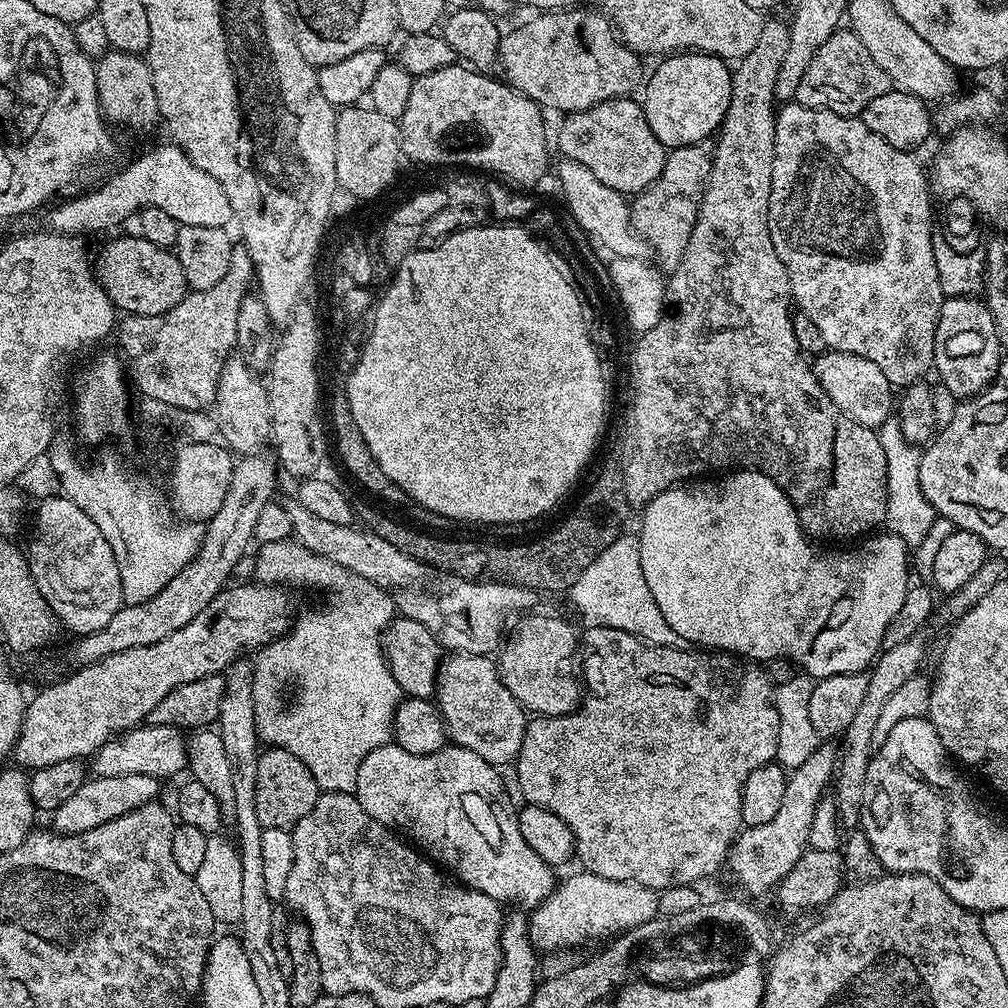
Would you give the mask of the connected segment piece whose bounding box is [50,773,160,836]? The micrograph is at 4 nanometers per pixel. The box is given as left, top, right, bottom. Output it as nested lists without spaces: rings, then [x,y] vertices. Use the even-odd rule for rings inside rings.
[[[140,773],[122,774],[118,778],[93,775],[85,779],[84,784],[78,786],[78,791],[69,800],[62,802],[56,812],[51,813],[51,827],[65,836],[94,830],[94,826],[102,826],[122,814],[130,814],[134,809],[155,801],[158,784],[160,782],[157,777]]]

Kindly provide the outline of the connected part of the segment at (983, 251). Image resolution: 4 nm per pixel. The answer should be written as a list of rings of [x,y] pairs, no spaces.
[[[967,198],[948,202],[944,213],[939,213],[932,226],[932,245],[934,246],[934,266],[938,266],[938,282],[942,286],[945,297],[970,296],[985,287],[986,265],[988,262],[988,246],[986,236],[980,233],[980,224],[976,221],[978,209]]]

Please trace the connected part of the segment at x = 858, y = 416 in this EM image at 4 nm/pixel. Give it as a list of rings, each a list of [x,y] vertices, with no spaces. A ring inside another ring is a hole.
[[[825,350],[815,357],[814,371],[822,390],[830,394],[830,402],[842,410],[854,422],[873,430],[879,430],[890,419],[894,412],[894,385],[870,362],[849,352]],[[893,392],[893,396],[892,396]]]

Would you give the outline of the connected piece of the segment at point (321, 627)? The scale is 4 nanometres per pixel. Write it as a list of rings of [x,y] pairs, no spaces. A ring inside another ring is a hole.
[[[289,538],[282,542],[270,542],[269,544],[259,545],[260,551],[260,576],[259,583],[291,586],[296,588],[325,588],[328,592],[333,592],[333,600],[329,604],[324,604],[321,608],[316,608],[313,612],[308,612],[304,617],[297,619],[293,623],[290,631],[283,637],[277,638],[257,651],[253,663],[252,691],[254,697],[255,728],[261,741],[268,746],[282,748],[294,754],[296,758],[302,758],[306,770],[314,774],[314,782],[320,787],[321,793],[325,792],[351,792],[355,793],[356,783],[358,782],[358,766],[362,766],[362,758],[370,754],[378,746],[389,743],[393,739],[393,724],[395,722],[396,708],[402,701],[402,693],[398,682],[394,682],[394,674],[388,665],[388,659],[384,657],[384,645],[382,634],[387,630],[388,624],[397,615],[398,609],[393,597],[383,588],[376,584],[371,584],[366,578],[356,576],[350,570],[338,566],[338,562],[330,562],[330,558],[322,558],[314,554],[310,549],[304,548],[295,539]],[[286,686],[296,686],[296,692],[292,698],[292,703],[288,706],[284,704],[284,688]]]

